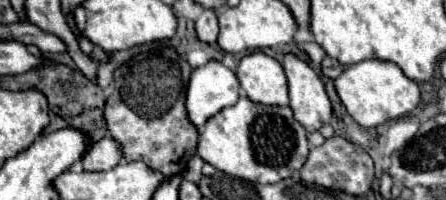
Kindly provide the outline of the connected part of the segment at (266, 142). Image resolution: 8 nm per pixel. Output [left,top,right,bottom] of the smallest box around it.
[198,96,308,184]

